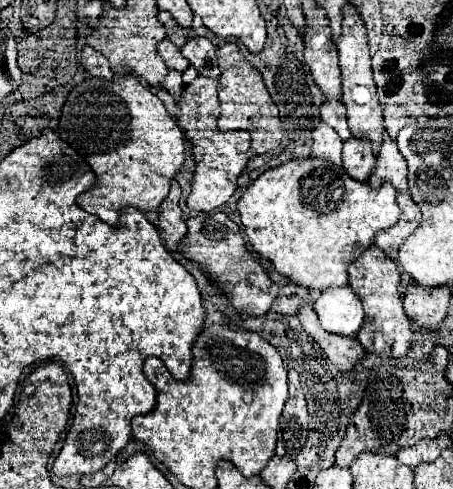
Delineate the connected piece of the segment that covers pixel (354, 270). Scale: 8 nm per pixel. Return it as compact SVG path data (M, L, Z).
M372 246L372 248L366 248L350 264L348 278L350 278L352 290L358 294L358 298L364 304L366 320L362 324L362 330L356 334L362 348L368 350L368 352L392 356L392 358L398 358L398 360L404 358L408 354L412 332L410 332L408 316L406 316L406 312L402 308L402 298L398 294L400 272L398 272L396 262L392 258L384 256L384 252L380 252L380 248Z

